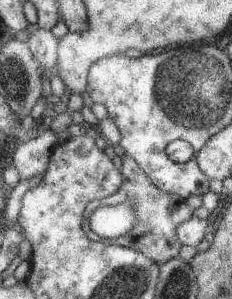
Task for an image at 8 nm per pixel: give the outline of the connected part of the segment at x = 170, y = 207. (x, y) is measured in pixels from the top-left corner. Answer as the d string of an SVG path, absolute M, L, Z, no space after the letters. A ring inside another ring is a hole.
M123 155L120 157L122 162L122 170L120 175L122 176L122 183L120 189L111 196L104 199L94 200L88 202L86 209L83 213L83 220L81 222L82 230L88 230L88 214L92 213L96 208L118 205L125 199L133 199L135 201L135 214L137 222L134 228L132 228L125 236L114 238L114 240L104 240L98 238L96 234L90 234L88 238L92 238L92 241L98 243L114 242L114 245L118 247L125 247L133 249L135 252L143 253L147 255L154 263L160 266L162 263L177 257L181 248L181 243L178 241L176 235L176 228L185 221L188 221L193 217L193 211L186 206L178 196L160 191L155 188L149 179L144 175L144 172L129 158Z

